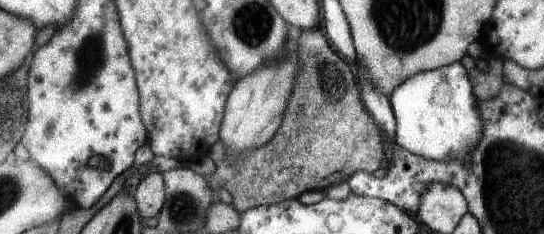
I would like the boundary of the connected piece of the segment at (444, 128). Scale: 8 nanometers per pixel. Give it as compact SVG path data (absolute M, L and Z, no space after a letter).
M456 61L431 71L418 72L406 78L390 94L389 101L396 117L396 146L438 162L460 158L470 164L468 154L480 144L484 122L465 64Z

